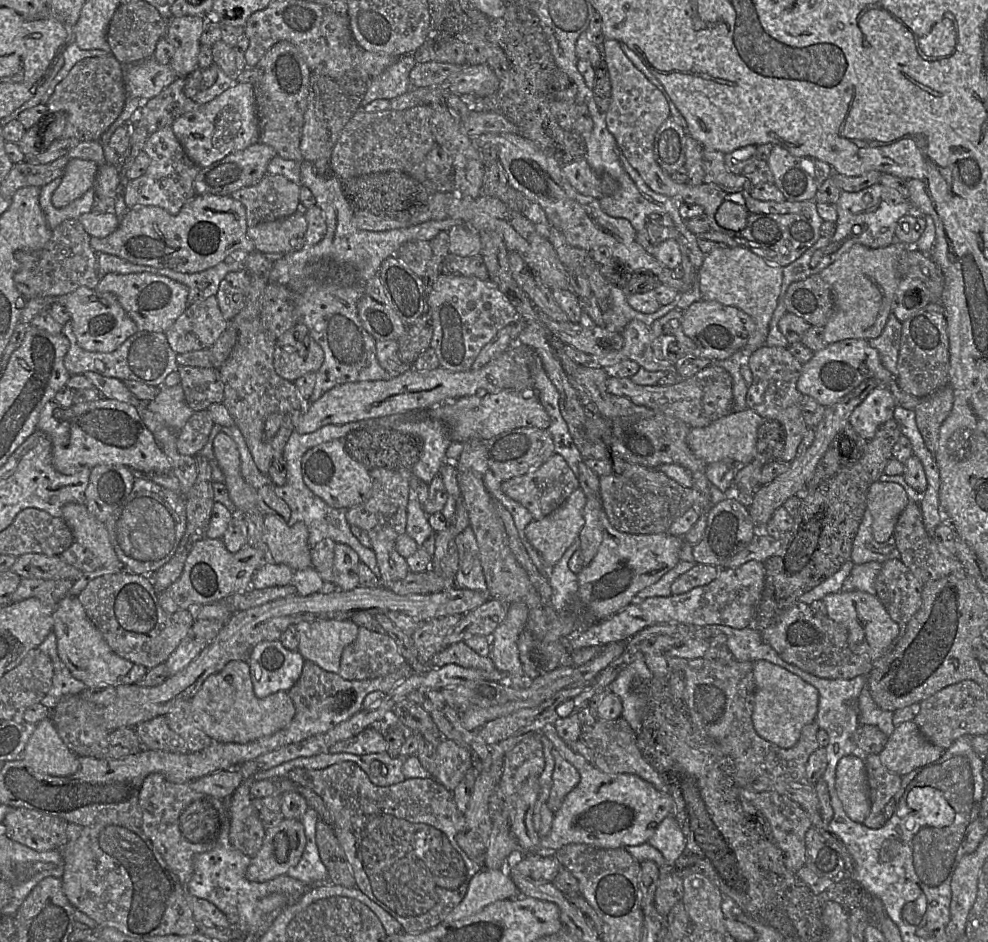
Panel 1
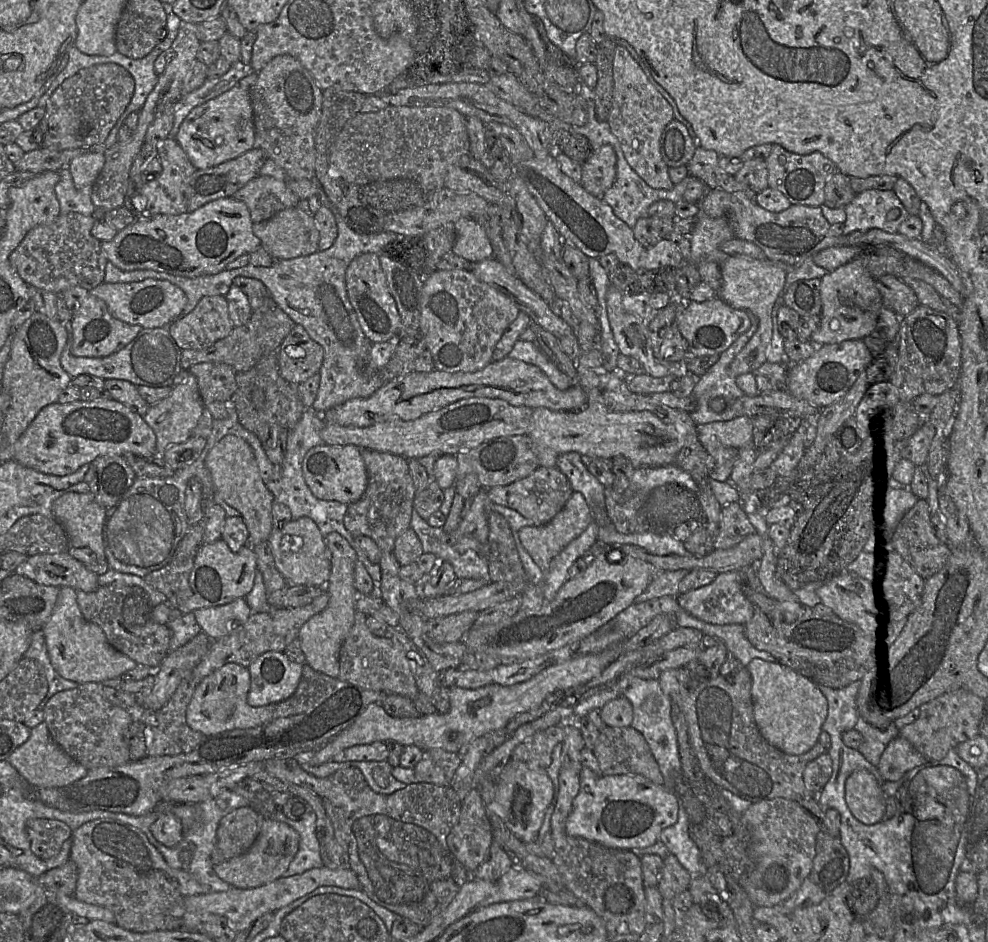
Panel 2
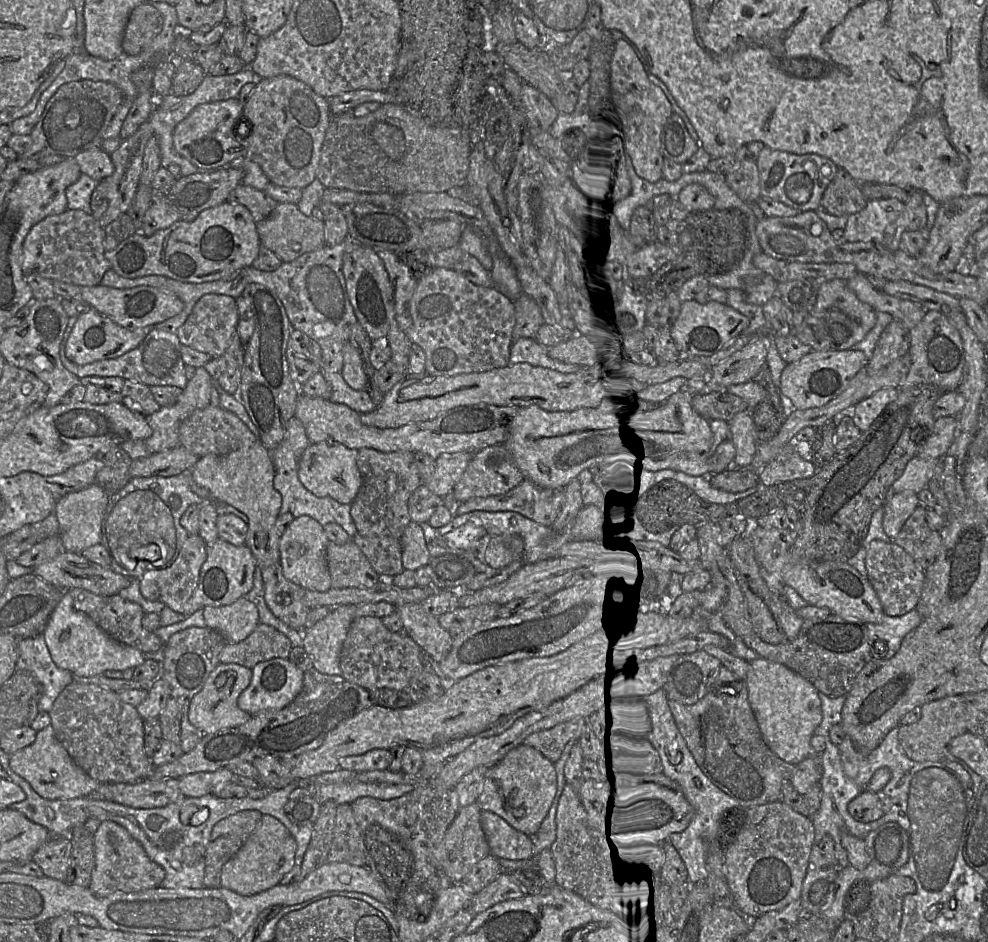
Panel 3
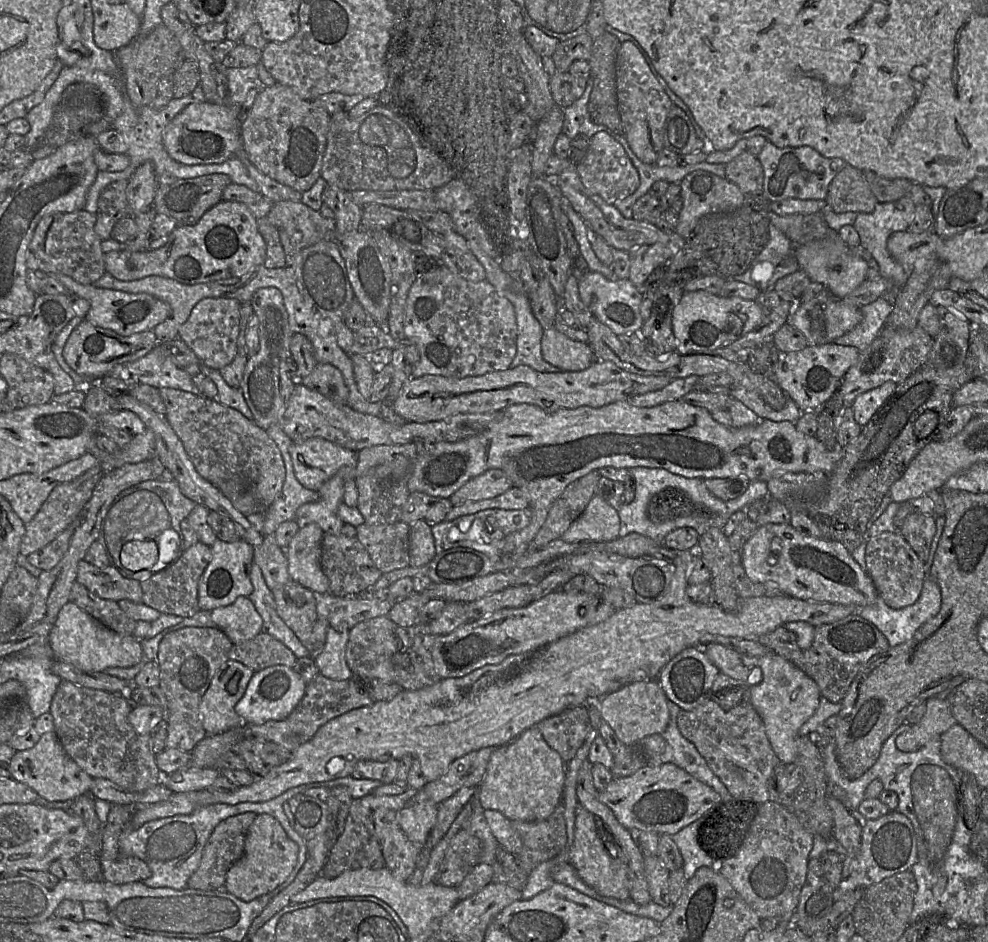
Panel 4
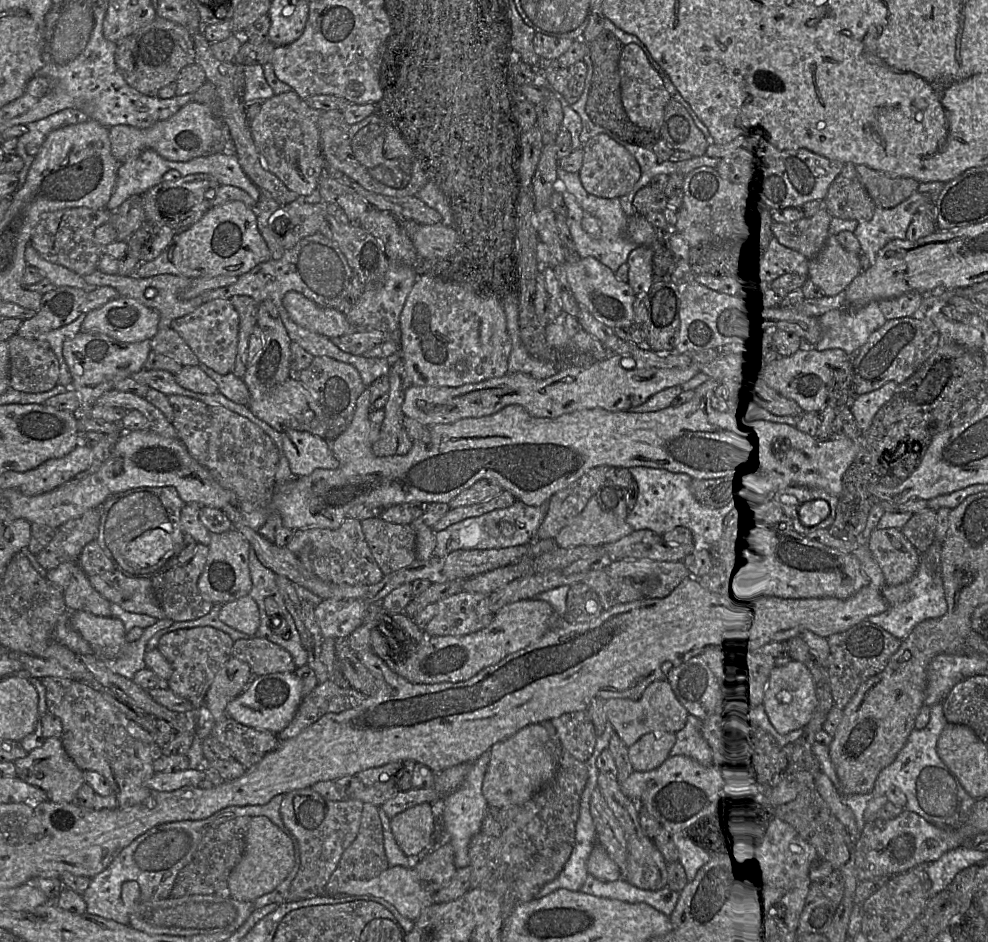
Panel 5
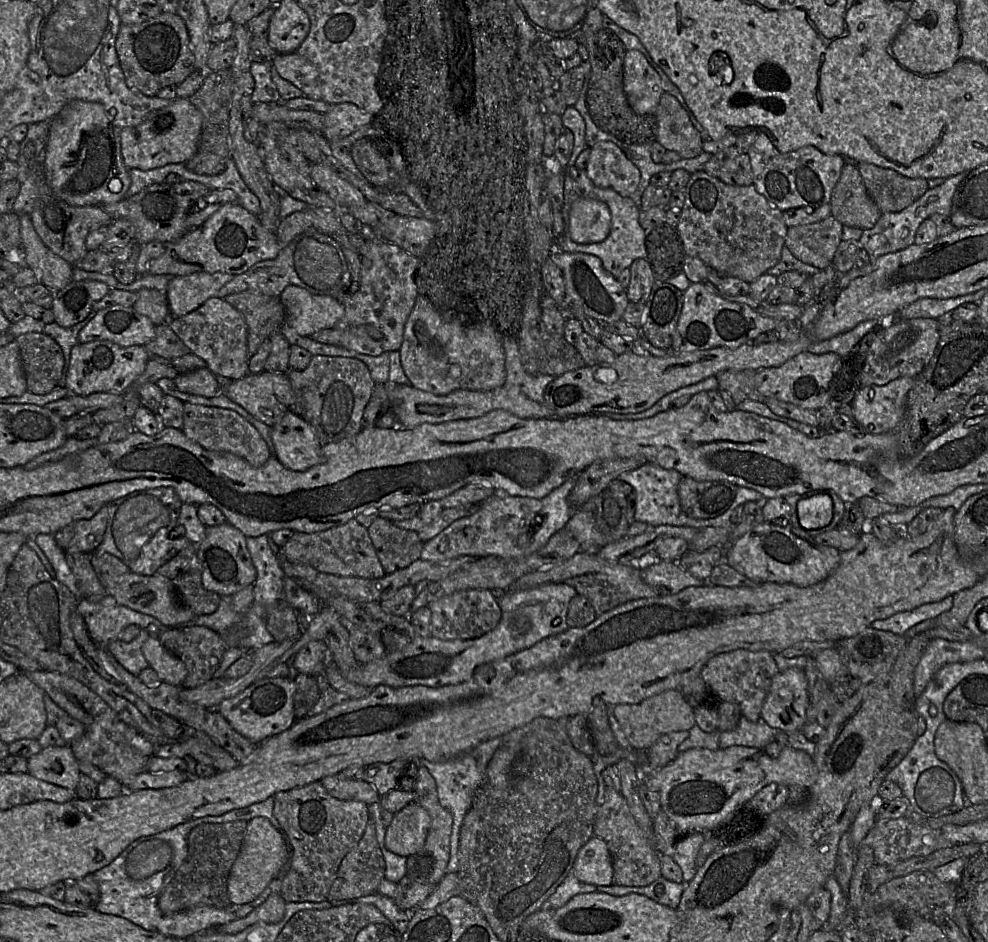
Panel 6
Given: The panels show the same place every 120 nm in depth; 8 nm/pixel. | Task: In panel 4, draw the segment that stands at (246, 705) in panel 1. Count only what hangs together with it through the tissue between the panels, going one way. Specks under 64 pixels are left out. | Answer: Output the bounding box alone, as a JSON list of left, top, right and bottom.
[199,659,254,735]

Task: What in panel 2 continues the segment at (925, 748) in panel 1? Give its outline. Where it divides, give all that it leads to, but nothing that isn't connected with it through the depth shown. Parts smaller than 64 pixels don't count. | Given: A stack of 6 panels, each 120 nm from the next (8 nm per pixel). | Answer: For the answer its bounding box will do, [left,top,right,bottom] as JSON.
[877,735,927,781]

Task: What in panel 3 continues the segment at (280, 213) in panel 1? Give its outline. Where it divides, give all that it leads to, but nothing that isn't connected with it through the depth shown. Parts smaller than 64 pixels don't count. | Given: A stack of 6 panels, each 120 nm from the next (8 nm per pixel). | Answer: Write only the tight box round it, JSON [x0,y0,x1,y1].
[228,183,278,223]

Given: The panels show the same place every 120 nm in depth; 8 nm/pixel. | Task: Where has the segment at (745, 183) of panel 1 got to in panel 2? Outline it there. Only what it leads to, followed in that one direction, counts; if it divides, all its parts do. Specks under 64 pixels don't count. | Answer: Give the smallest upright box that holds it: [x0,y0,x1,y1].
[687,145,757,202]

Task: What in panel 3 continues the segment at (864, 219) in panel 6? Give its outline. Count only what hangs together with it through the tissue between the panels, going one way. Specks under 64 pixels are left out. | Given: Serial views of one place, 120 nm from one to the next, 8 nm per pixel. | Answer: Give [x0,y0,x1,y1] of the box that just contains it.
[821,168,867,216]

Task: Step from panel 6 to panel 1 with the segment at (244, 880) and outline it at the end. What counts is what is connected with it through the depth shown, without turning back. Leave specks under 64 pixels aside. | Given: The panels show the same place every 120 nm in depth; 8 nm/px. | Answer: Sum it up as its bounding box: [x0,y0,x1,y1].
[246,818,305,882]

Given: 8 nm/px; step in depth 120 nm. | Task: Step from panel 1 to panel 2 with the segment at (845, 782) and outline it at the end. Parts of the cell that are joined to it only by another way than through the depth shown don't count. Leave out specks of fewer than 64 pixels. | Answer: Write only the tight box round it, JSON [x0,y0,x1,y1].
[844,769,885,825]

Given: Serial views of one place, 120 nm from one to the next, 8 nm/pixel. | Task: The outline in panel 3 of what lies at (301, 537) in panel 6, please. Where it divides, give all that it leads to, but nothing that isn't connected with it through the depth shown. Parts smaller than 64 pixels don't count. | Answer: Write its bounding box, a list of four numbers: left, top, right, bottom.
[326,538,382,588]

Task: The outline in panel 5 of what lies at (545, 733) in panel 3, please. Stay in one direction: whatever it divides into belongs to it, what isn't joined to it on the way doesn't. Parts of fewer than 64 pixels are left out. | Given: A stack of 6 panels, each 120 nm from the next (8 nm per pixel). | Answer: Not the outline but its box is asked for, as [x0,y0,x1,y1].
[550,710,596,762]

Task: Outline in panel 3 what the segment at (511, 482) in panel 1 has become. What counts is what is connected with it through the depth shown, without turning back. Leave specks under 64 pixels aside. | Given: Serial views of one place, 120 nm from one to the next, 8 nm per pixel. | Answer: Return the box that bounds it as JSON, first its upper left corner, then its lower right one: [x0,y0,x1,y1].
[457,479,563,527]

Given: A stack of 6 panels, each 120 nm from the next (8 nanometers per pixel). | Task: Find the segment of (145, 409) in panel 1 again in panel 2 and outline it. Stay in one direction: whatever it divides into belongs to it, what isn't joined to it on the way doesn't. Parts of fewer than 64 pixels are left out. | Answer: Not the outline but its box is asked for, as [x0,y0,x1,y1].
[143,373,204,456]

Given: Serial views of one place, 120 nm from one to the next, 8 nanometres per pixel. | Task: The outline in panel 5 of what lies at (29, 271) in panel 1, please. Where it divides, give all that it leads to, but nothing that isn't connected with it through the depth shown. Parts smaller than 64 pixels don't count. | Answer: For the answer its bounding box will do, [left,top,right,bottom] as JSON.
[30,208,113,276]

